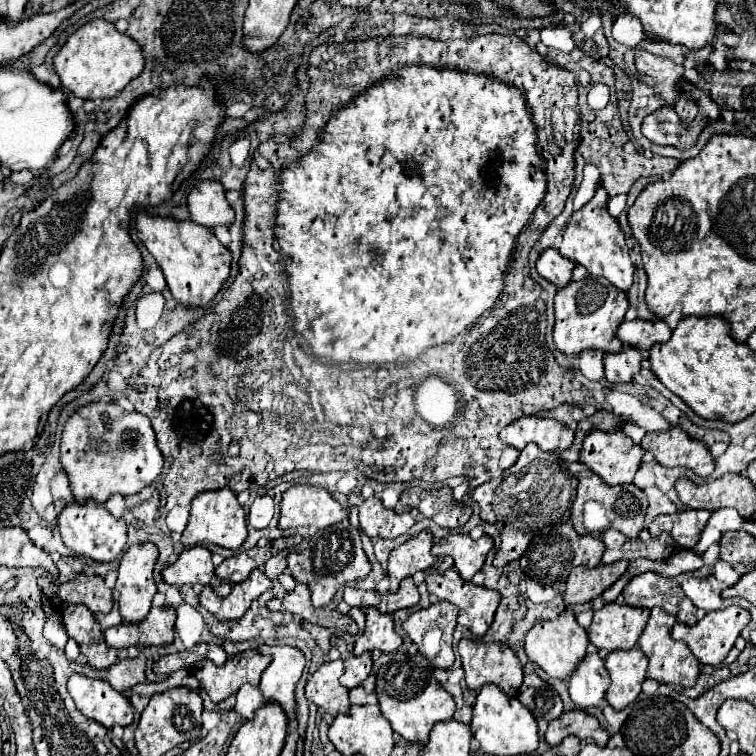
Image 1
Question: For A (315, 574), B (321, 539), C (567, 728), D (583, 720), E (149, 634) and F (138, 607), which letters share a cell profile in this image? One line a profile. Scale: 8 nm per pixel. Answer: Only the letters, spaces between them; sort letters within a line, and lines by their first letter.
A B
C D
E
F

